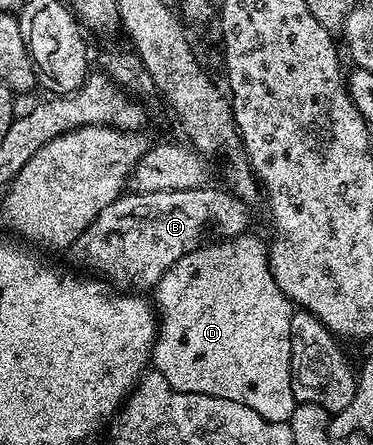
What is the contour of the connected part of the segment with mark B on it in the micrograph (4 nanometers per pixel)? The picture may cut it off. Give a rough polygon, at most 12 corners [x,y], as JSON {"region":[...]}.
{"region":[[209,187],[123,194],[72,246],[116,291],[148,293],[188,252],[248,229]]}

